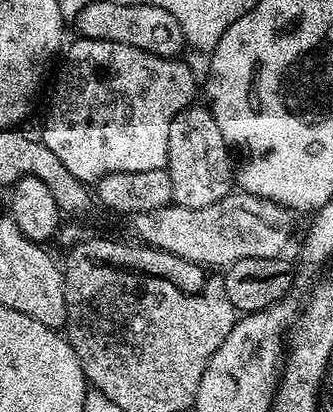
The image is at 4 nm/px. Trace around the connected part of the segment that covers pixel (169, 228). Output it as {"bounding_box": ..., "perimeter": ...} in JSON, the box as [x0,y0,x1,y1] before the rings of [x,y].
{"bounding_box":[129,191,293,267],"perimeter":[[[233,191],[217,203],[209,203],[209,207],[190,209],[172,203],[157,211],[130,214],[129,221],[131,221],[131,233],[135,236],[132,238],[136,242],[152,245],[153,248],[161,251],[169,251],[181,259],[191,261],[194,265],[226,267],[241,259],[269,259],[280,256],[284,252],[282,249],[286,247],[287,240],[291,237],[291,217],[293,217],[292,210],[273,203],[268,197]]]}

